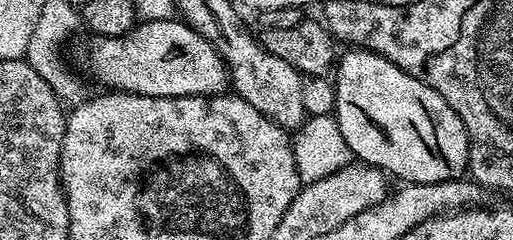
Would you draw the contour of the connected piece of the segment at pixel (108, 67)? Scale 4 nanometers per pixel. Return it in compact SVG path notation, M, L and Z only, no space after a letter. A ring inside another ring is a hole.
M182 19L143 21L124 37L100 37L92 42L87 65L108 90L137 97L208 97L228 92L223 56Z

